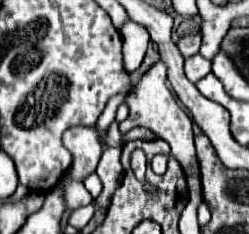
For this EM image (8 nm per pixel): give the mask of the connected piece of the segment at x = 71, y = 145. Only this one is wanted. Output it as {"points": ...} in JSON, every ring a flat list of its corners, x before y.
{"points":[[70,127,62,135,62,141,74,157,74,163,70,167,70,177,74,181,84,181,86,179,84,187,96,199,102,191,102,183,100,183,100,179,94,171,98,167,102,151,104,151,102,145,100,145,96,129,94,127]]}

